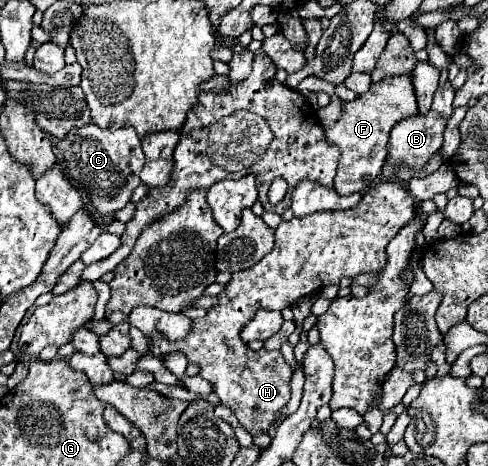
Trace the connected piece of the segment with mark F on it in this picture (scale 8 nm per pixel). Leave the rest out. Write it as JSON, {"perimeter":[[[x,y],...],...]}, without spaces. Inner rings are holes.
{"perimeter":[[[409,75],[391,77],[379,83],[371,83],[371,89],[363,95],[359,95],[355,101],[345,103],[345,111],[341,119],[325,131],[327,141],[331,145],[337,145],[341,151],[337,175],[333,181],[333,187],[339,195],[351,195],[351,193],[365,193],[381,173],[385,155],[387,155],[387,139],[389,131],[403,119],[417,115],[417,101],[415,91],[411,85]]]}

